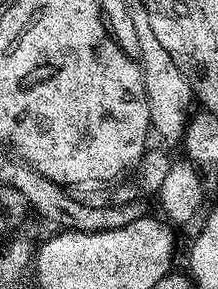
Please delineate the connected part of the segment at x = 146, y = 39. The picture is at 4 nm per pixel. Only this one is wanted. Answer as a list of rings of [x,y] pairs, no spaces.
[[[133,18],[132,35],[136,39],[138,51],[138,59],[143,70],[143,81],[146,87],[146,95],[148,101],[148,110],[150,111],[150,119],[153,132],[156,132],[168,142],[176,144],[183,138],[184,129],[186,127],[188,117],[188,103],[192,101],[191,86],[188,81],[178,71],[177,65],[174,63],[166,49],[162,47],[162,43],[154,36],[154,29],[151,22],[141,18]]]

